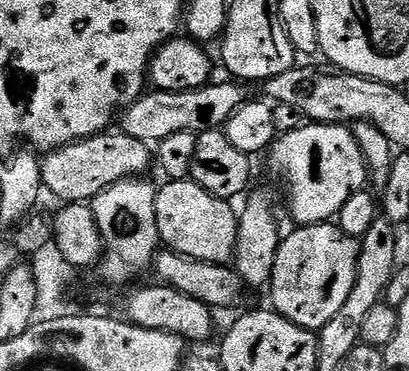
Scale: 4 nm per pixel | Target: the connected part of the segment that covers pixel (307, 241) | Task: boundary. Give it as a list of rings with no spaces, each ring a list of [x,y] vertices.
[[[321,224],[318,226],[300,226],[292,235],[285,237],[278,248],[278,256],[274,260],[272,269],[272,302],[277,314],[298,324],[307,330],[318,332],[346,304],[346,296],[350,296],[350,288],[354,288],[356,279],[356,269],[358,268],[358,256],[360,248],[357,239],[350,237],[346,232],[342,232],[339,225]]]

